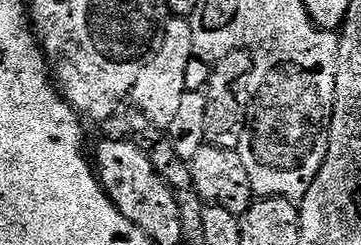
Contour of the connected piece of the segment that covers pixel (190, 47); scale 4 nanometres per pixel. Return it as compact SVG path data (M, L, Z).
M173 16L168 20L170 22L166 26L164 23L163 33L155 49L146 57L142 65L139 80L135 80L131 95L131 102L137 105L136 109L140 114L161 132L168 131L172 127L175 116L179 116L181 101L187 93L183 84L183 75L187 72L187 64L195 57L195 47L191 40L188 21L181 16Z

